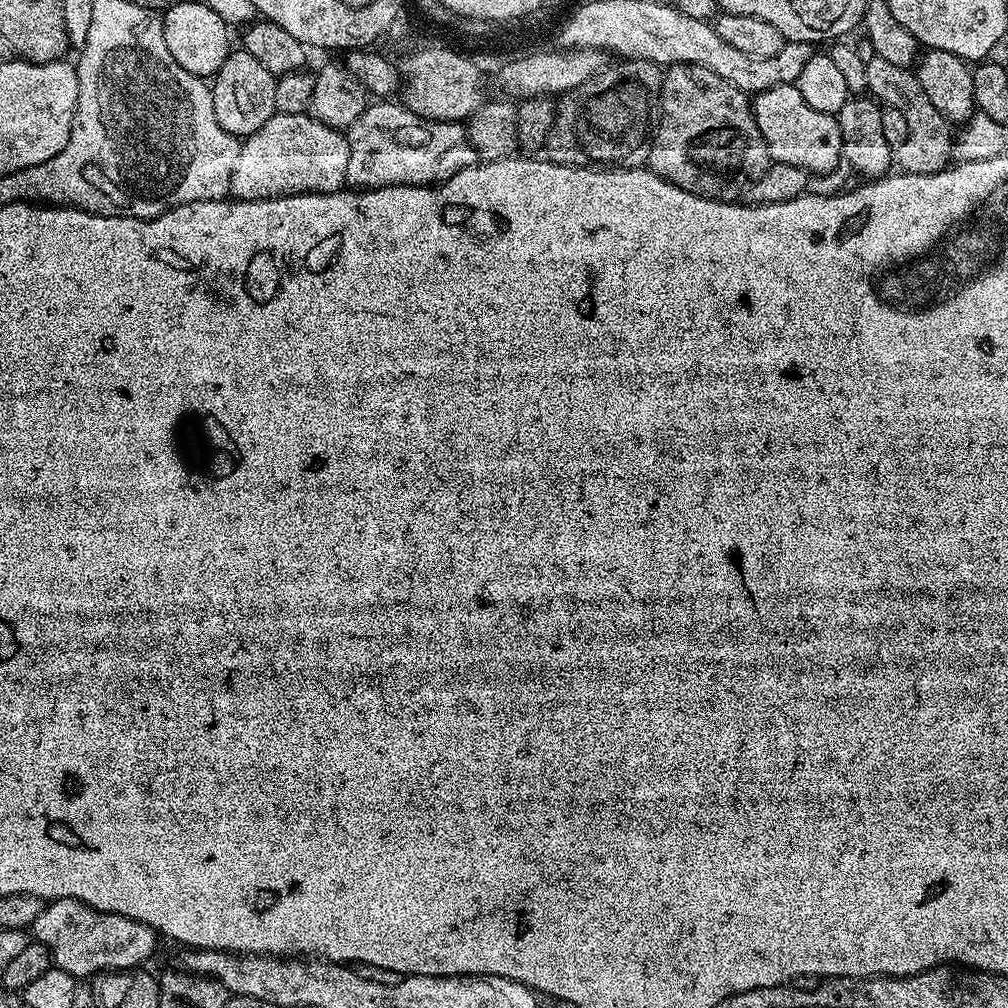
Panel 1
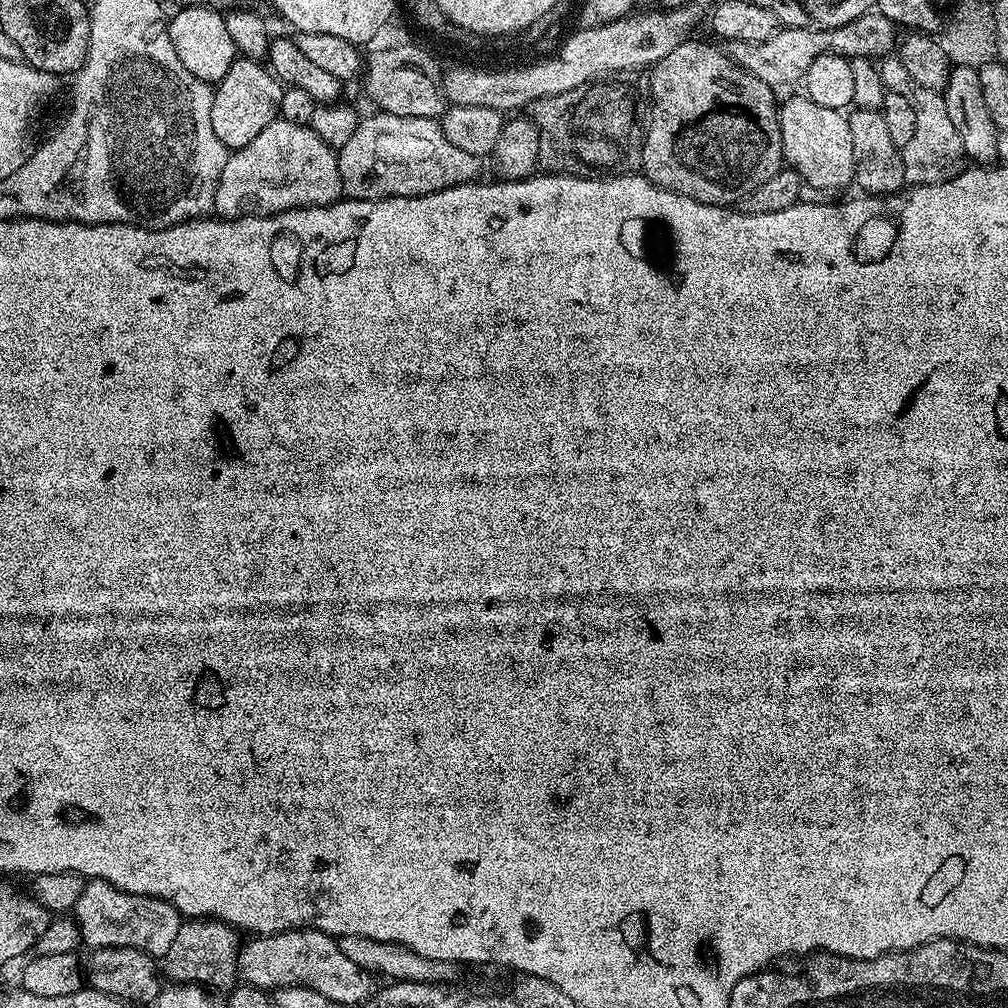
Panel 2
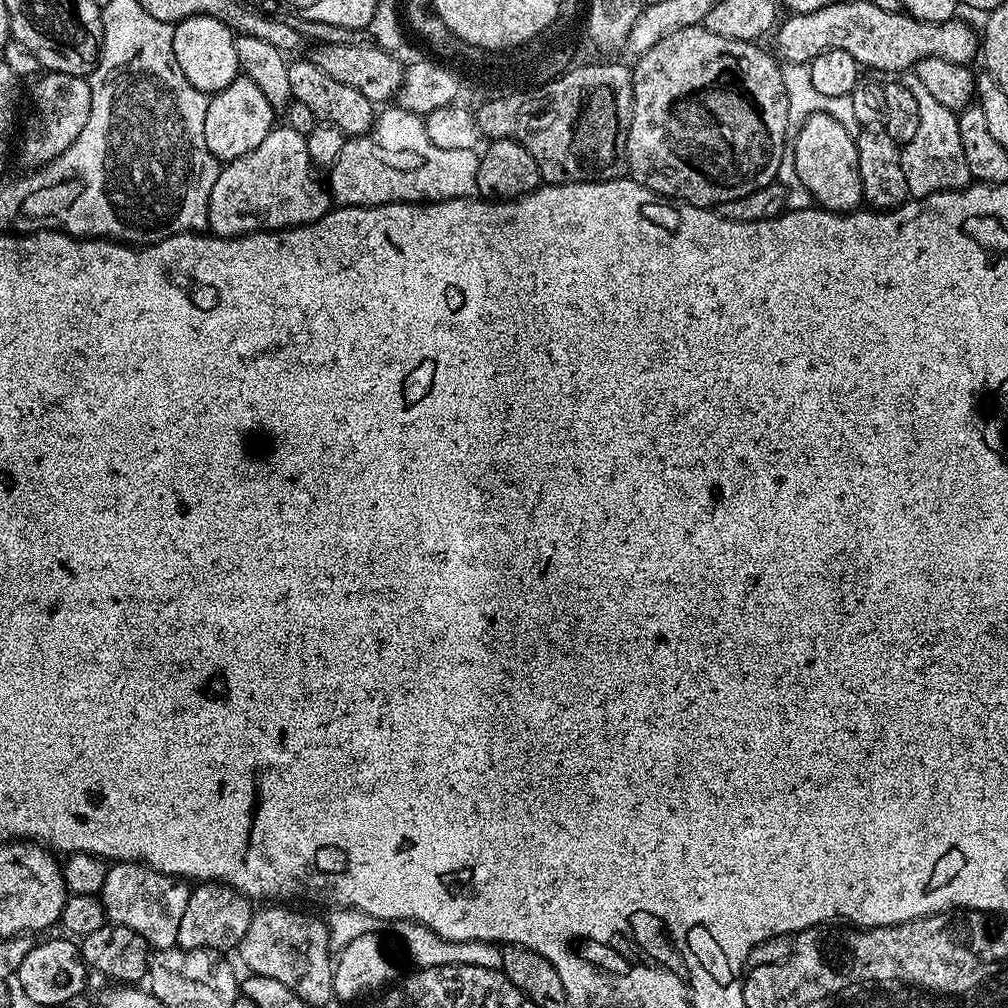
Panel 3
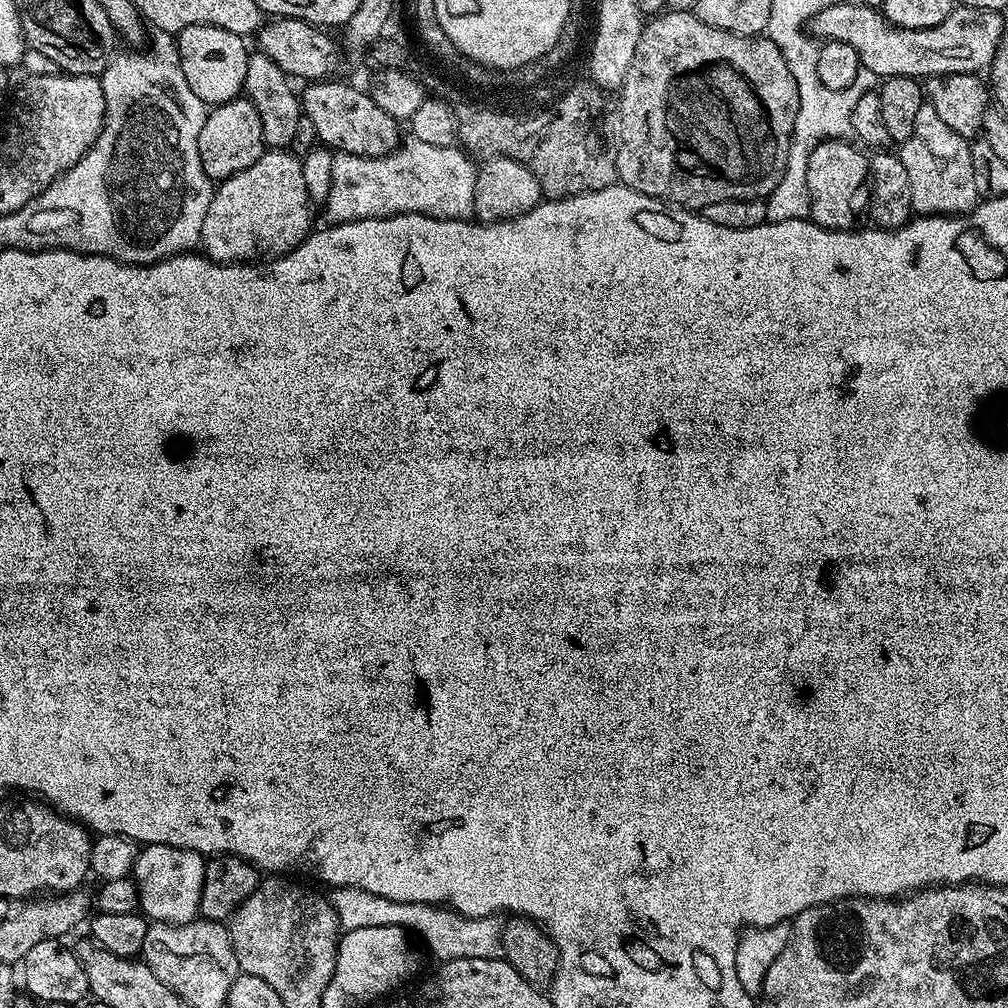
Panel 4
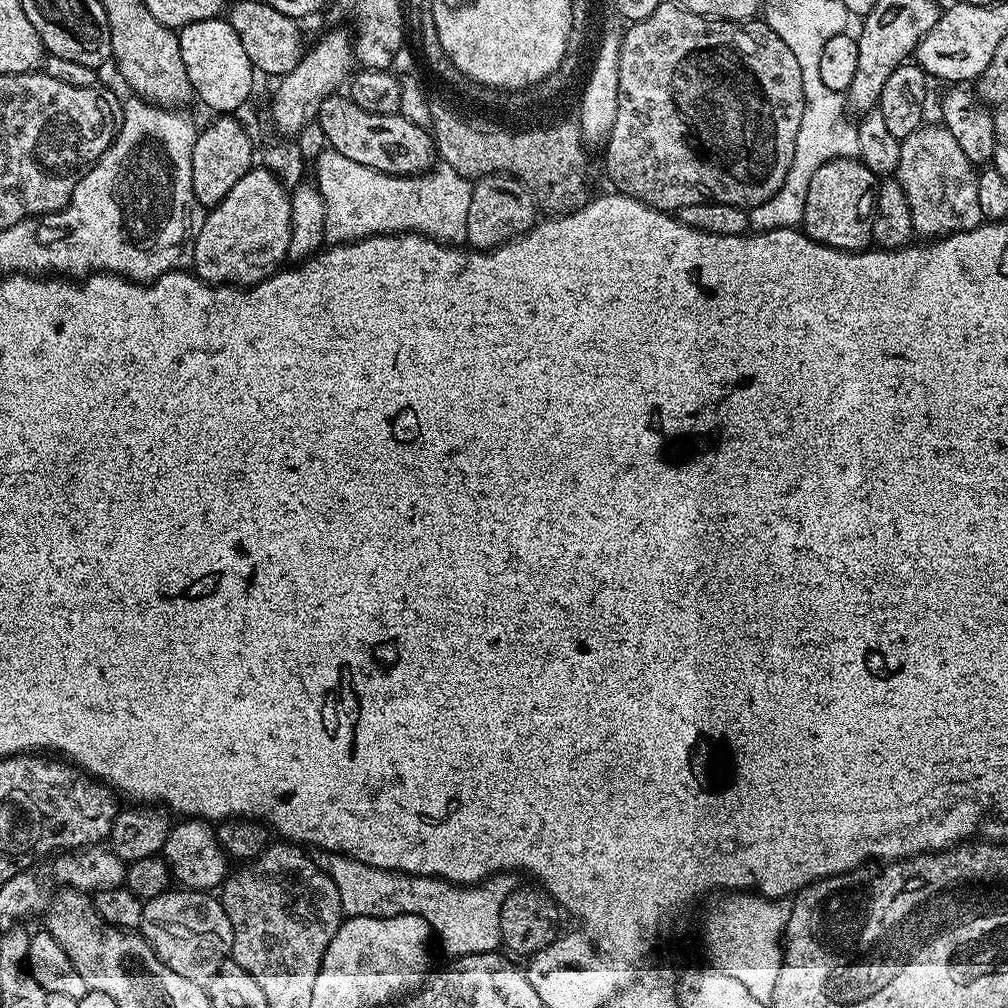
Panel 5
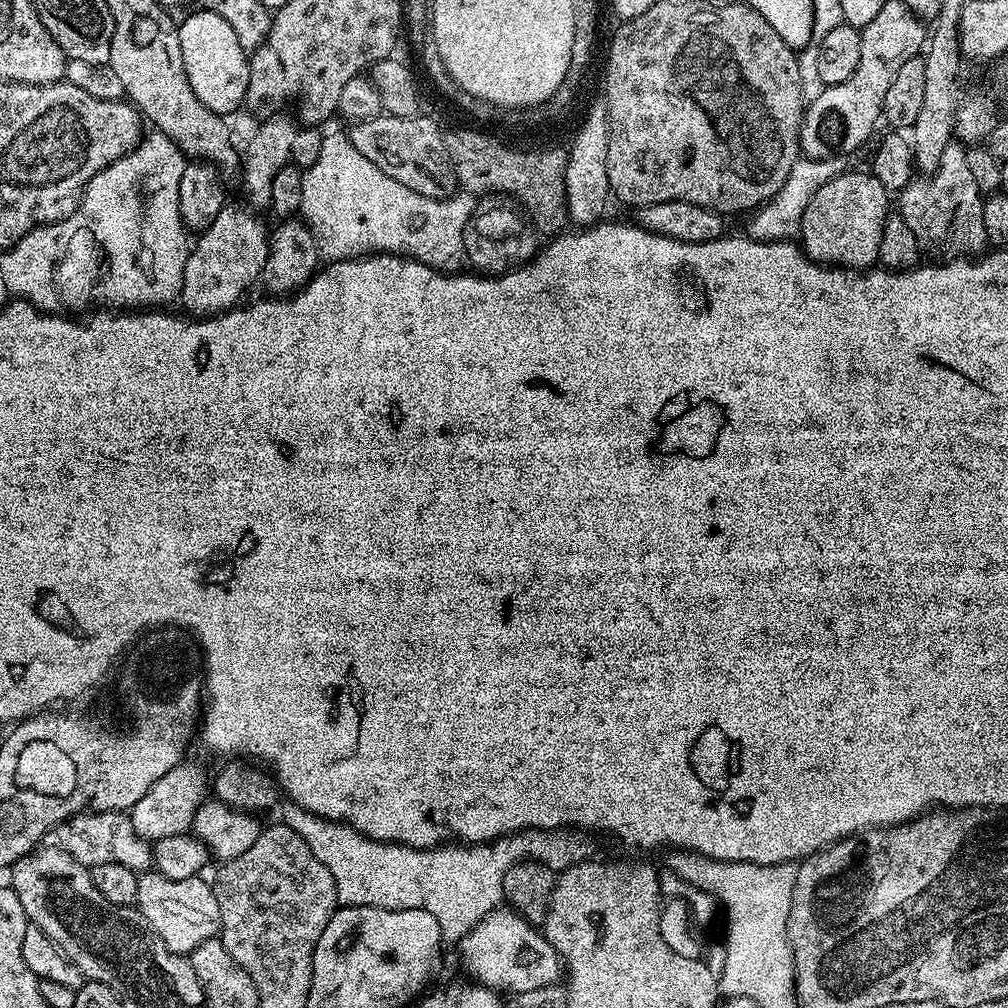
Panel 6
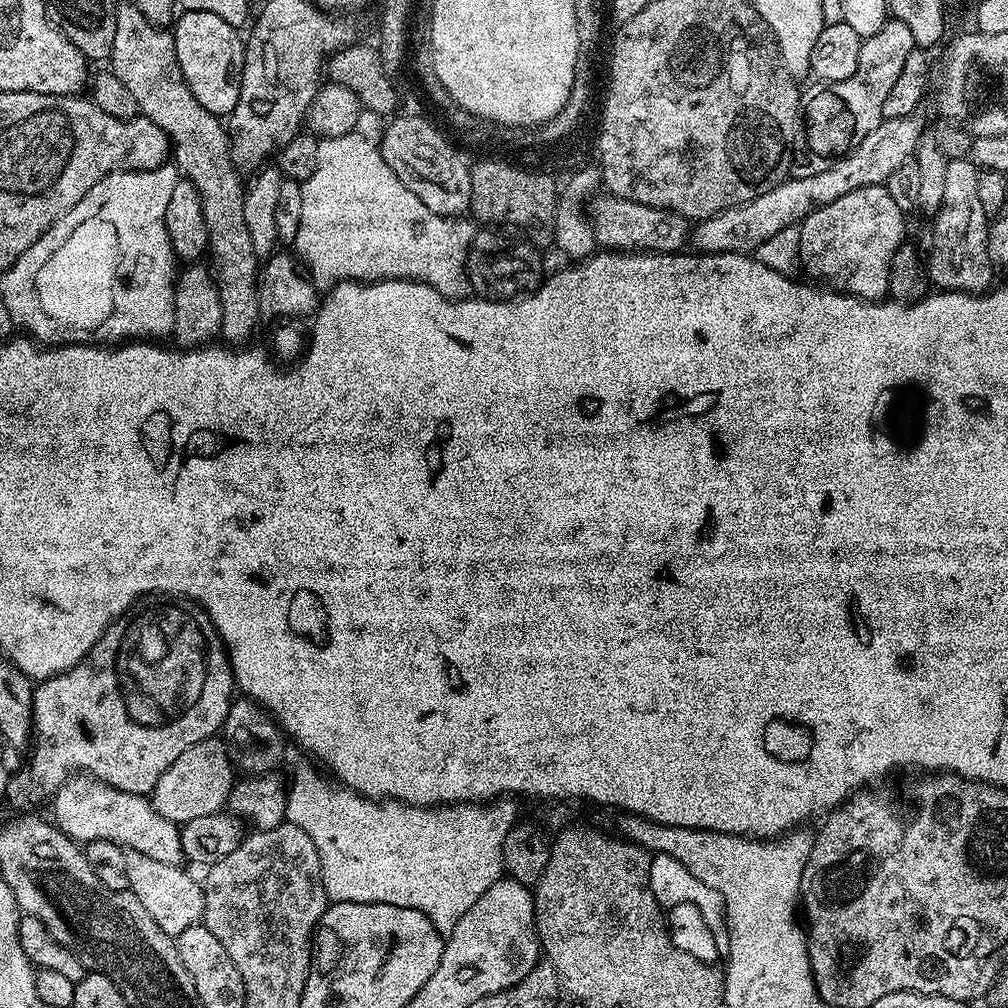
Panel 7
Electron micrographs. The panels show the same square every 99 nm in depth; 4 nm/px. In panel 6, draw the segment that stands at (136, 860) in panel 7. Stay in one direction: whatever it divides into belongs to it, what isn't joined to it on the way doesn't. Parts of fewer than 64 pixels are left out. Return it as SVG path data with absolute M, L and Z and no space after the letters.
M149 870L140 876L136 904L158 938L162 938L172 952L191 954L198 946L202 946L202 942L213 939L220 931L216 889L200 876L171 880L158 871Z

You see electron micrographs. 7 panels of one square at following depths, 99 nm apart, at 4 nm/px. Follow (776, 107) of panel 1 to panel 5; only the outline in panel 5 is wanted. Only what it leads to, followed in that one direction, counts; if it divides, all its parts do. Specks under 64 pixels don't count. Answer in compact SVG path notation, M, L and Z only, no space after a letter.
M838 158L826 162L810 178L802 230L810 239L846 252L867 249L873 243L872 214L876 211L878 177L860 159Z

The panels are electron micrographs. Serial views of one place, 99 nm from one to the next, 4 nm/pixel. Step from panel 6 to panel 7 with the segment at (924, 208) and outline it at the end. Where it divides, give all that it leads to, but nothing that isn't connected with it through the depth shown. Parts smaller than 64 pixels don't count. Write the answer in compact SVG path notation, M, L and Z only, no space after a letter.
M971 159L949 160L946 166L946 194L942 194L939 210L931 217L932 249L926 252L926 271L928 279L937 289L959 290L961 292L981 293L989 291L994 282L992 263L988 257L986 238L990 218L982 210L978 198L978 178L980 172Z

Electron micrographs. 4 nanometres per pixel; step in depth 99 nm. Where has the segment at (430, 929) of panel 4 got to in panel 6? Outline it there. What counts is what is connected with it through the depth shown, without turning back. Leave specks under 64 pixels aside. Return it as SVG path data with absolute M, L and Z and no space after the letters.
M291 802L285 803L283 808L283 823L294 829L306 846L314 850L314 858L330 870L341 905L426 910L426 914L438 918L445 941L460 941L482 918L501 907L506 870L520 863L530 852L530 840L524 834L502 836L487 844L465 846L460 842L445 842L435 848L412 848L409 844L372 840L355 832L349 824L323 820Z

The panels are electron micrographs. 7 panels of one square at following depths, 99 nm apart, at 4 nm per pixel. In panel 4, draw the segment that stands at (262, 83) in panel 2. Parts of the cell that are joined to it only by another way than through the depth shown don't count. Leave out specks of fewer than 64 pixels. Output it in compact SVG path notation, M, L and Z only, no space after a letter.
M237 98L225 104L215 105L205 115L202 134L198 134L198 154L202 158L202 170L213 180L229 180L234 174L254 166L266 151L262 134L262 118L247 98Z

